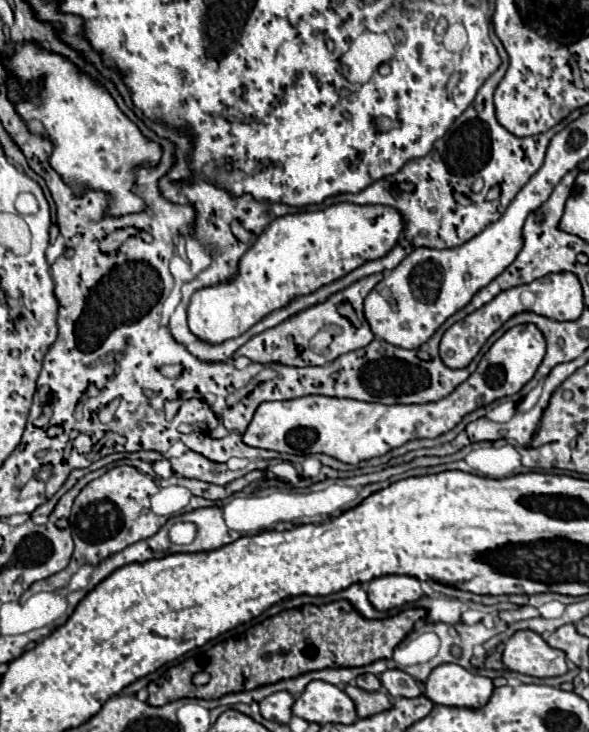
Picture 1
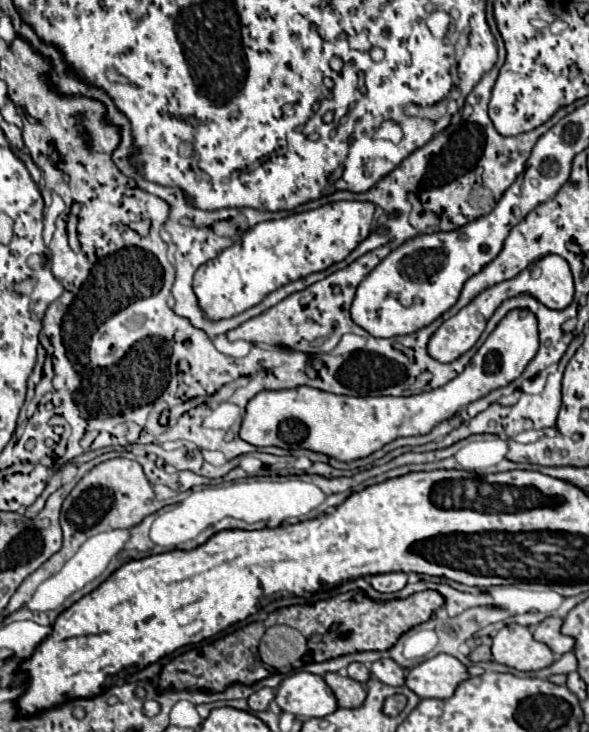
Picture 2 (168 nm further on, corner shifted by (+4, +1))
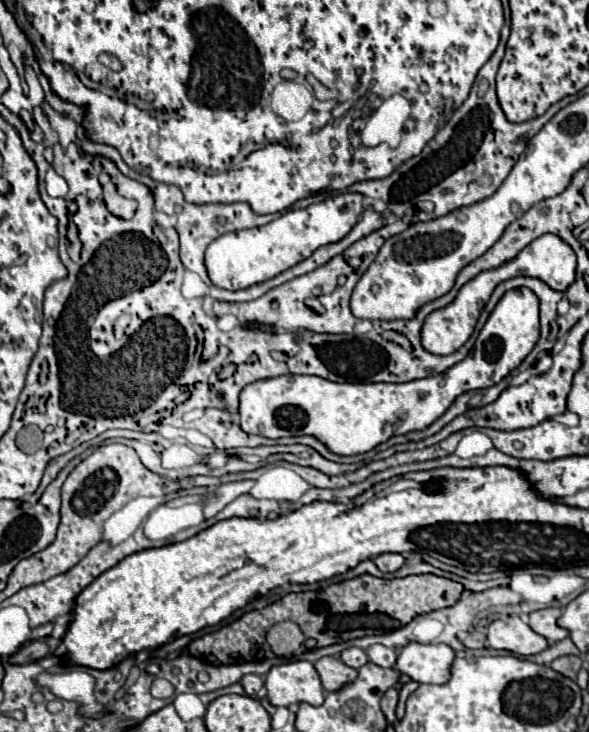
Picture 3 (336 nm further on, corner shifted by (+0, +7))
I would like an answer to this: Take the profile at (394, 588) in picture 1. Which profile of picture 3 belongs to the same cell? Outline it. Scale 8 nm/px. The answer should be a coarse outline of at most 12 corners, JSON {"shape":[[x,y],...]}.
{"shape":[[379,554],[373,562],[381,572],[395,572],[405,564],[401,554]]}

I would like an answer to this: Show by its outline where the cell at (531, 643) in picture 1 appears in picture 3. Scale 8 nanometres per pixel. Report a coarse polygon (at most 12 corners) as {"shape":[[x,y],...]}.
{"shape":[[519,616],[487,626],[491,648],[531,656],[549,646]]}

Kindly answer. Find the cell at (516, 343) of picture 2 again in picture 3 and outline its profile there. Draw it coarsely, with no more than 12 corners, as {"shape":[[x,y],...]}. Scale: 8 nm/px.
{"shape":[[507,290],[471,352],[401,384],[287,374],[247,384],[241,428],[369,452],[425,430],[539,340],[539,300]]}

